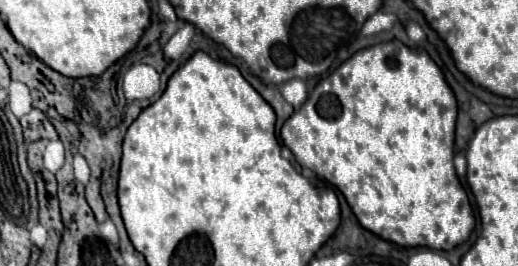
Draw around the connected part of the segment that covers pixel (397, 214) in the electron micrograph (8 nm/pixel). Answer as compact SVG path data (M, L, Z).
M390 40L390 42L382 42L382 44L376 44L376 46L370 46L366 50L356 52L352 58L342 62L340 68L334 70L328 78L320 80L314 86L308 100L304 102L304 106L284 122L284 126L280 130L280 136L282 136L284 144L294 152L296 160L304 168L310 168L318 176L326 178L332 186L336 186L346 196L346 202L350 204L352 212L356 214L356 218L360 220L360 224L366 230L382 236L384 240L396 242L400 246L426 246L426 248L432 248L432 250L452 250L454 246L466 242L472 228L474 228L472 206L470 206L468 196L466 196L466 192L464 192L464 188L462 188L462 184L460 184L460 180L456 176L454 162L452 162L452 158L454 158L456 116L458 116L458 102L456 102L456 96L454 96L452 88L448 86L440 66L424 50L408 48L400 40Z

